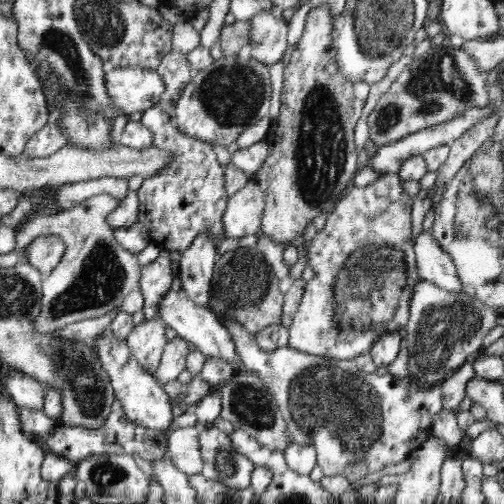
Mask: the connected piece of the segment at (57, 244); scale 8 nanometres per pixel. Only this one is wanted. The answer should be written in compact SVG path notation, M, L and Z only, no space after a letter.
M46 235L36 238L26 248L28 264L37 268L45 279L52 270L58 267L65 247L56 235Z

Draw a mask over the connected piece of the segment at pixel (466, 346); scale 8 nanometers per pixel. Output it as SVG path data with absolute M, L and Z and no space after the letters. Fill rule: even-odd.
M420 280L411 294L409 320L405 330L409 353L407 368L422 384L441 384L482 347L482 339L496 327L498 315L474 297L452 293L430 281ZM417 368L424 374L418 374Z

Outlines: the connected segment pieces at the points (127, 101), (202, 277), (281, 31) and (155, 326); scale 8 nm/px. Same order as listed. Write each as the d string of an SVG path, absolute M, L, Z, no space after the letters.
M139 67L105 68L104 88L108 91L108 100L116 109L126 115L132 112L144 112L159 104L160 96L164 92L164 81L157 70L140 69Z
M201 231L179 262L178 273L184 292L203 308L208 308L211 296L213 268L218 259L215 246L211 232Z
M268 14L254 16L250 20L251 58L269 67L278 62L286 52L288 25L286 22L274 22Z
M138 318L125 340L138 364L148 374L154 375L167 345L166 326L162 320Z

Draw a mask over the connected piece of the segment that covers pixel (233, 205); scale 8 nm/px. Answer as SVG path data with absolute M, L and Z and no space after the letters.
M254 178L230 197L222 223L225 238L241 239L258 234L265 210L265 195Z

